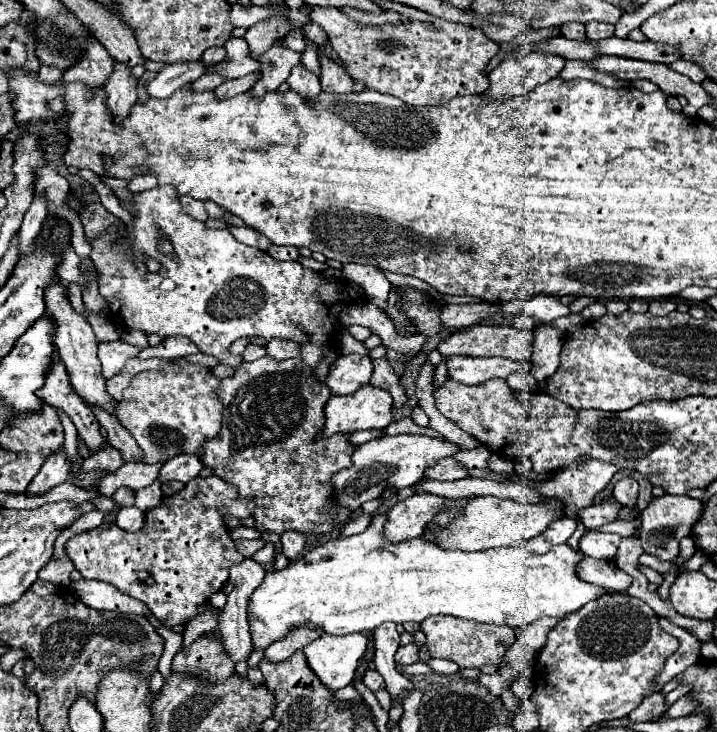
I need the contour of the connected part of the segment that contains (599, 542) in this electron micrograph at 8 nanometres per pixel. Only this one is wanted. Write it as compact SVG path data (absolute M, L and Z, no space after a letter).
M588 531L580 539L580 551L584 555L596 557L596 559L614 559L614 555L618 551L618 543L620 543L620 535Z

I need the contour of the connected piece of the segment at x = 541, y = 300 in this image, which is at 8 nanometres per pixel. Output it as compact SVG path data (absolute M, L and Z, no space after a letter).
M536 295L532 299L526 301L524 305L524 313L530 315L530 317L536 317L540 323L550 323L558 317L564 317L568 315L568 307L560 303L558 297L552 297L552 295Z

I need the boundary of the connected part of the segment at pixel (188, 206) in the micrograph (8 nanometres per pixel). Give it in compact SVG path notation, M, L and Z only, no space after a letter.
M182 197L180 201L182 201L184 211L186 211L188 215L192 215L194 219L198 219L198 221L206 221L206 219L208 219L208 213L206 213L206 207L204 207L202 201L196 201L196 199L192 199L192 197Z

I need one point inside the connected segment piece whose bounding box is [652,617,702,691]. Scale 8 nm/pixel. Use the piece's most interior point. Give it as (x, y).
(687, 653)

